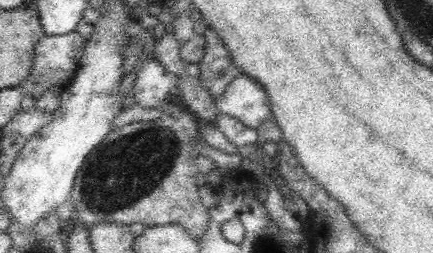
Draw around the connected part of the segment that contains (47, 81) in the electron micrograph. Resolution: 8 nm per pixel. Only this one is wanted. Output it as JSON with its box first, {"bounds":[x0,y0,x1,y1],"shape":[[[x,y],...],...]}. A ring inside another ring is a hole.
{"bounds":[19,32,86,99],"shape":[[[78,32],[62,36],[44,35],[38,39],[38,42],[35,44],[33,68],[30,76],[22,84],[19,84],[22,92],[26,96],[31,96],[35,99],[40,98],[46,92],[55,92],[59,95],[68,88],[70,81],[76,74],[77,68],[80,66],[81,56],[84,54],[85,44],[86,39],[80,37]]]}

